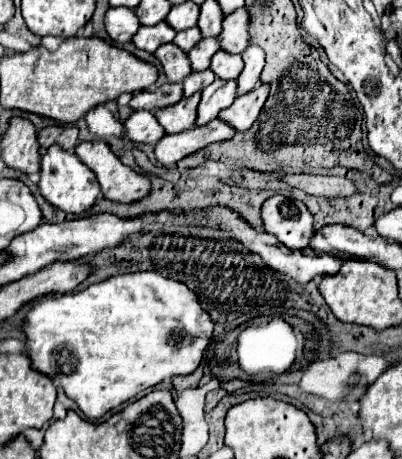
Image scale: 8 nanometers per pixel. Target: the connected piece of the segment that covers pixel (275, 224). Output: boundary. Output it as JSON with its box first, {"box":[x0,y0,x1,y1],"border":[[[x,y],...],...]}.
{"box":[262,194,312,250],"border":[[[282,194],[268,198],[262,204],[264,230],[274,234],[284,246],[292,250],[302,250],[308,246],[312,228],[312,214],[306,204]]]}

